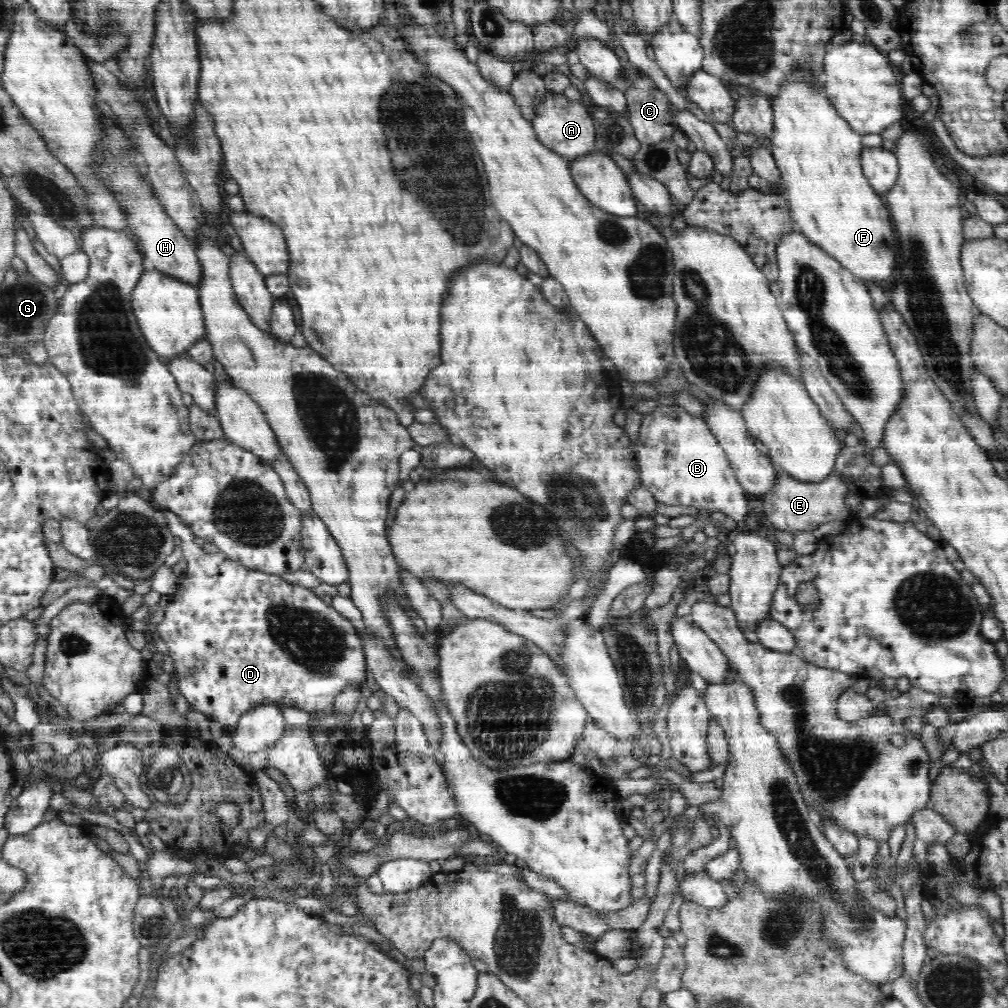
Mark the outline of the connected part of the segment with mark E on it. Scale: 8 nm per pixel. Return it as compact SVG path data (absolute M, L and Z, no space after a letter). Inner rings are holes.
M778 469L774 486L761 499L764 522L767 526L784 532L812 532L822 523L833 520L846 521L850 510L846 507L846 494L850 488L838 471L832 471L823 481L810 483L798 481Z

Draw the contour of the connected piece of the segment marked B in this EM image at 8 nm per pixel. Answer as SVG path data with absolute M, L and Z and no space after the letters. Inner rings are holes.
M659 404L643 416L634 451L641 484L654 495L657 502L668 506L694 506L701 511L713 511L719 517L730 516L736 522L748 516L750 510L746 492L740 486L724 449L701 416L690 414L680 406Z

